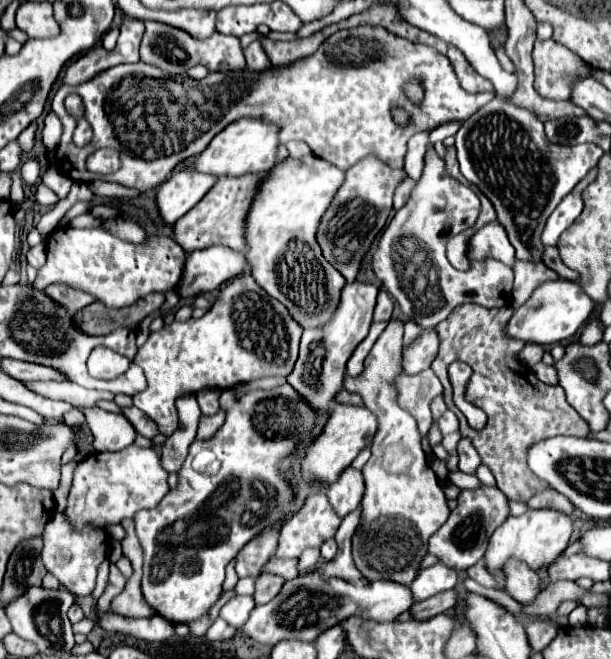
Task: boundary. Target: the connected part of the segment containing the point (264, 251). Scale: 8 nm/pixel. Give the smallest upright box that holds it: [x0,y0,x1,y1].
[244,156,346,328]

